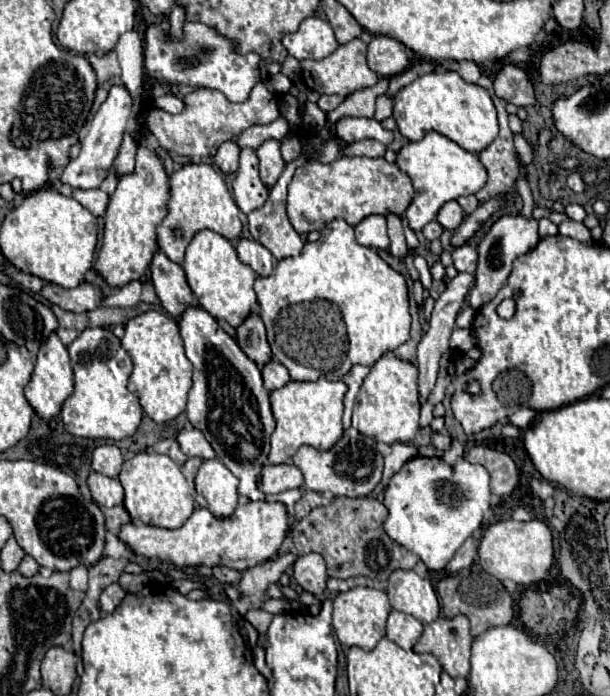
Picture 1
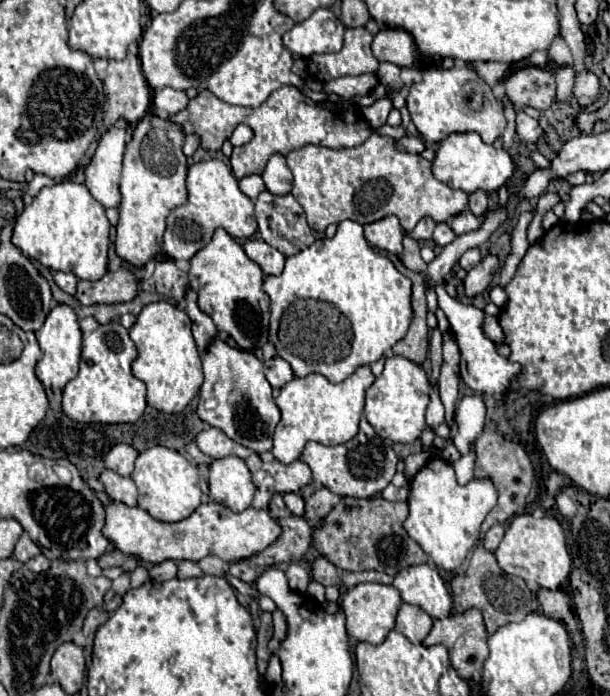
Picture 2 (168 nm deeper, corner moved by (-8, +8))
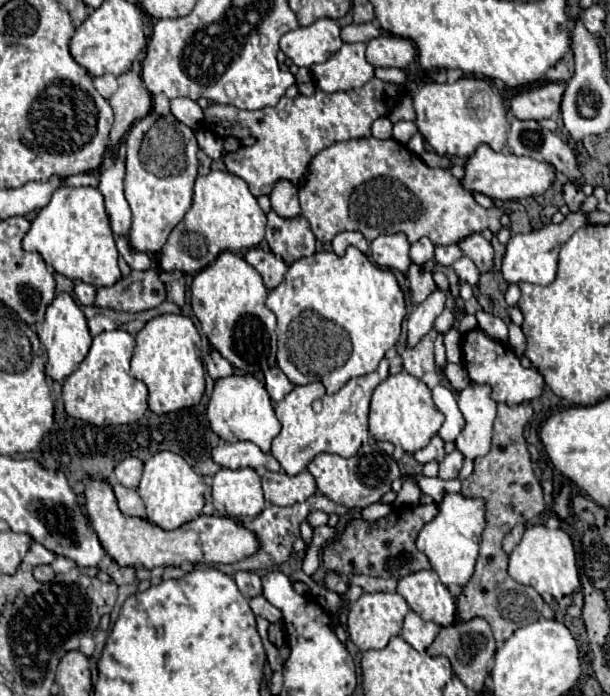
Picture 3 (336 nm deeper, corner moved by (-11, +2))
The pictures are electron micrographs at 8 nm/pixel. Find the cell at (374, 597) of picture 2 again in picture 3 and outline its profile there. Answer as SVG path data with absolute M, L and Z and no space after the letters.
M362 594L348 610L348 634L352 642L364 652L372 648L384 648L392 636L398 636L402 630L402 620L408 614L408 604L400 594Z

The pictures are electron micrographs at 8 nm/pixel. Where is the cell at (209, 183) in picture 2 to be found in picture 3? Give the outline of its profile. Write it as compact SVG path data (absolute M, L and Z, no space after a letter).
M212 170L210 174L196 178L192 208L186 212L184 220L170 232L160 252L160 270L180 270L184 274L196 274L224 250L238 252L258 246L264 240L264 228L266 214L248 190L248 184L226 170Z

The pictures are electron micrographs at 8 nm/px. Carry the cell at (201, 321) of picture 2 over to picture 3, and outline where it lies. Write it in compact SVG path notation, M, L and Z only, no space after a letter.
M210 348L210 354L206 358L206 370L216 380L216 378L224 378L224 376L232 374L232 364L224 356L220 356L220 352Z

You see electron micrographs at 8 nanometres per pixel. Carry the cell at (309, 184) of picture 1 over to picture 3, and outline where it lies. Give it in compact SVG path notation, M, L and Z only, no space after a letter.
M394 138L348 140L324 148L310 160L308 172L302 176L302 182L298 186L298 196L300 196L302 214L308 218L310 228L320 242L330 242L338 232L356 230L362 232L368 242L372 242L380 234L404 232L410 244L418 242L422 236L428 236L434 244L446 246L446 244L458 244L468 234L482 232L484 228L498 232L502 228L500 216L506 214L504 208L488 208L488 210L482 208L470 192L464 192L460 188L458 178L454 178L448 170L426 166L420 156L410 152Z

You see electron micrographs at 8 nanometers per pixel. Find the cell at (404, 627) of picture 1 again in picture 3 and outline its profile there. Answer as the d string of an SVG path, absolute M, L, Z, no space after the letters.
M408 612L406 618L404 618L404 628L400 632L400 636L412 646L416 648L418 652L426 652L426 648L434 642L438 634L438 626L434 622L428 622L428 620L422 620L416 612Z

